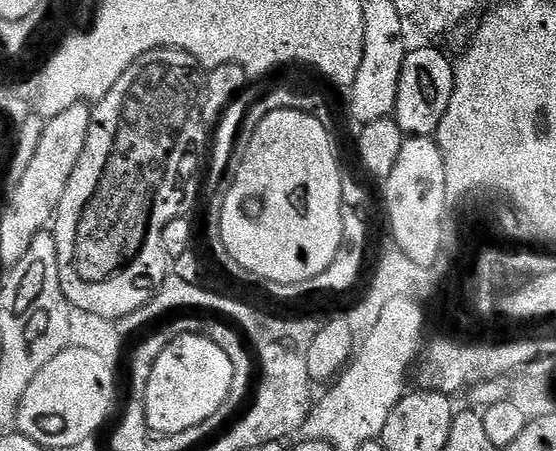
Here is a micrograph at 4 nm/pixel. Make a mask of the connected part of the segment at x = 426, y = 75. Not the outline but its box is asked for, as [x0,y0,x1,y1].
[395,48,455,137]

